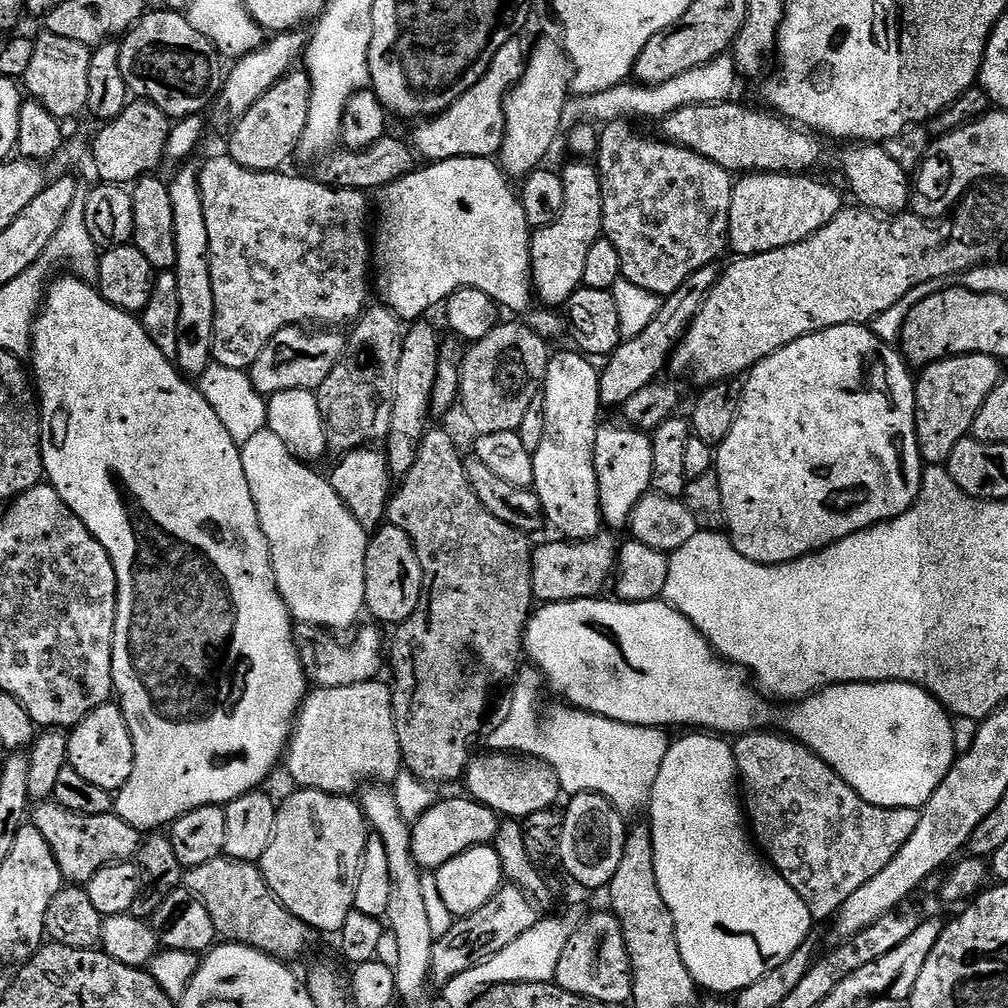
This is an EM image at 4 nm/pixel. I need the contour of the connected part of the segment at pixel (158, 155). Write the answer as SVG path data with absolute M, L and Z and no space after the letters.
M133 99L118 114L118 118L107 121L104 128L90 144L92 164L99 179L106 184L131 186L144 176L155 173L160 163L165 163L168 150L168 135L172 132L173 121L158 106L148 100Z

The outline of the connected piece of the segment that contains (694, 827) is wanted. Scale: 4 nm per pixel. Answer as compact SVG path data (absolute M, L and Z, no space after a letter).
M692 734L696 736L684 736L681 740L673 739L666 754L665 761L662 762L661 770L658 773L657 781L654 782L651 803L648 804L647 815L652 815L650 819L650 827L652 830L652 845L654 846L654 874L658 878L658 890L662 890L662 898L666 898L666 906L670 906L670 914L674 914L674 926L678 934L678 950L682 950L682 962L686 962L686 970L690 970L690 974L696 979L697 985L701 989L709 988L709 993L724 994L720 992L729 992L735 994L740 992L746 986L750 986L750 982L755 982L756 979L762 978L762 974L766 974L770 970L774 970L778 966L782 966L782 962L786 962L786 958L790 958L790 954L794 954L794 950L798 950L798 946L802 946L809 939L808 931L814 927L814 921L810 910L806 906L806 902L802 902L802 898L798 898L798 894L784 881L784 877L772 867L771 863L758 851L757 845L754 843L753 837L750 835L749 825L746 823L746 812L742 807L742 792L738 787L738 773L736 770L736 753L731 743L727 744L727 739L721 738L716 734Z

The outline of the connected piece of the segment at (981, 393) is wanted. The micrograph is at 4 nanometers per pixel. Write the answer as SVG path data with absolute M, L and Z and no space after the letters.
M981 352L965 356L948 356L929 364L916 380L916 437L920 447L920 458L928 466L947 465L954 446L971 433L974 418L982 410L982 402L1000 385L1001 361Z

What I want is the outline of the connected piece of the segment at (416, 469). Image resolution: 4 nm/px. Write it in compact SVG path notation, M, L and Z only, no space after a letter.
M429 427L420 439L418 456L414 458L414 466L395 485L394 491L388 497L387 523L402 529L410 538L414 550L418 554L418 562L422 566L422 594L418 598L418 606L410 618L406 618L395 629L396 637L390 640L390 660L392 656L392 709L394 710L394 726L398 730L398 746L403 767L421 780L433 785L448 784L451 780L459 781L468 770L468 763L473 758L472 739L480 732L484 724L484 711L488 708L488 691L492 688L492 680L496 684L507 685L510 678L515 677L518 665L522 660L522 645L524 629L534 611L534 597L532 594L532 553L533 545L528 545L529 537L514 526L502 522L502 518L494 518L482 502L478 502L478 494L470 486L464 470L465 457L460 456L456 449L456 440L448 432L440 428Z

